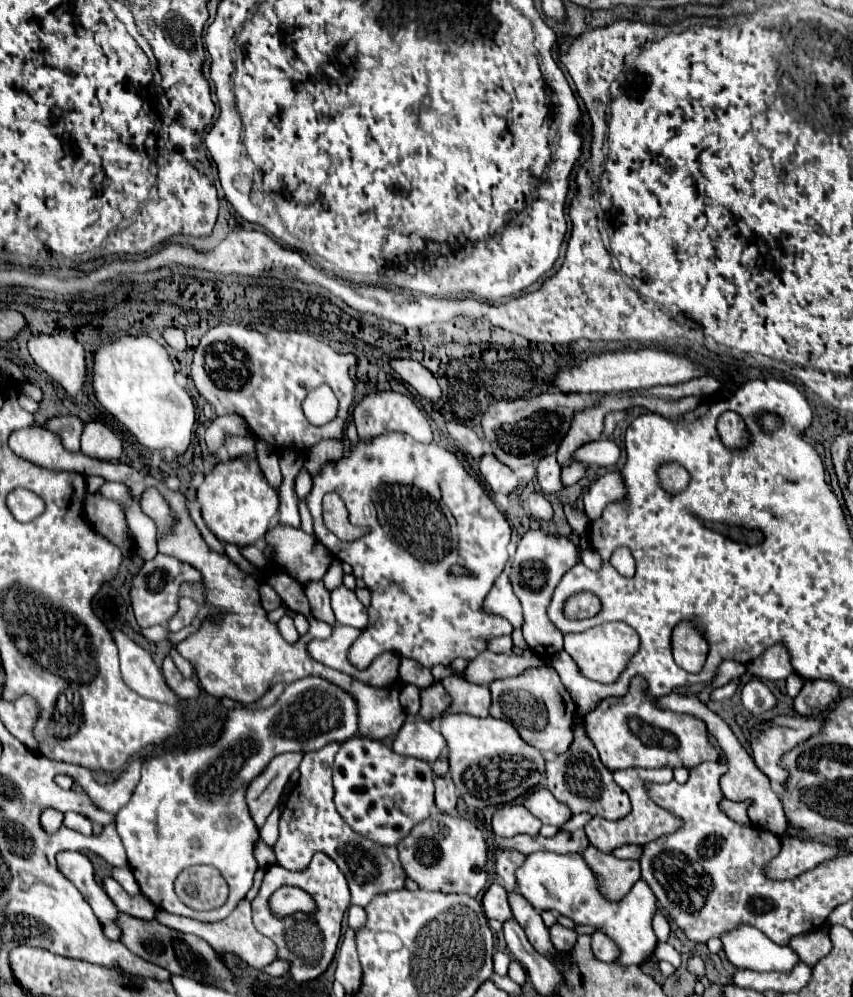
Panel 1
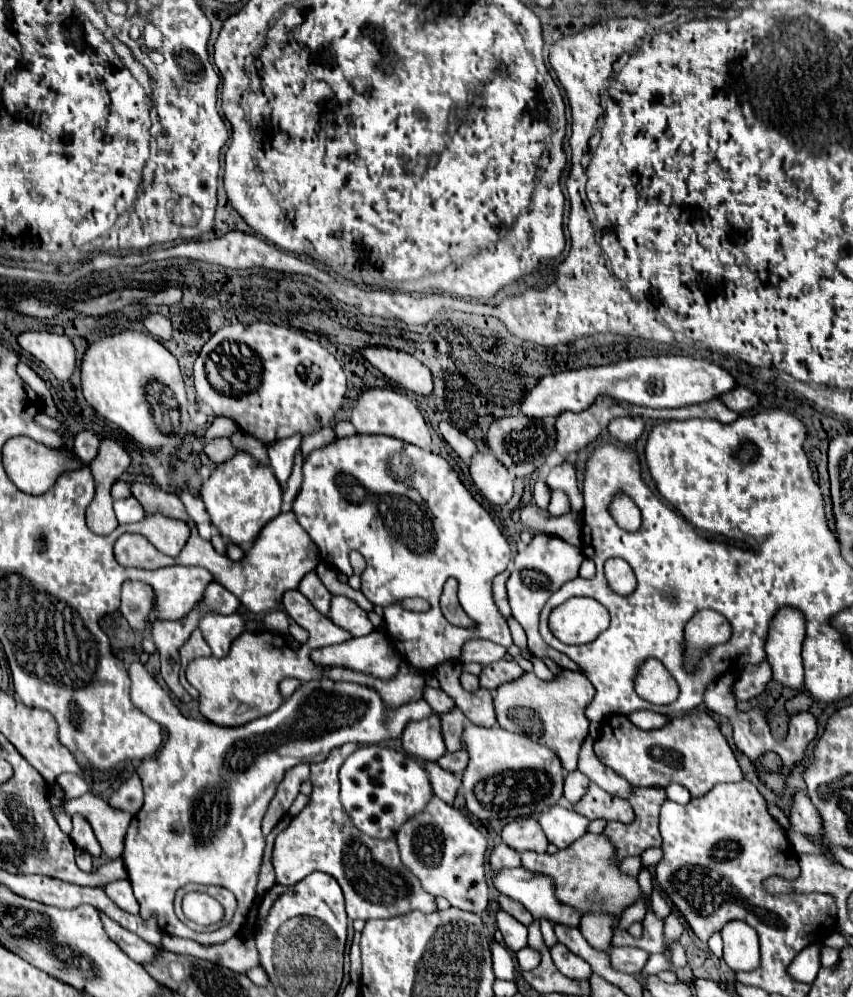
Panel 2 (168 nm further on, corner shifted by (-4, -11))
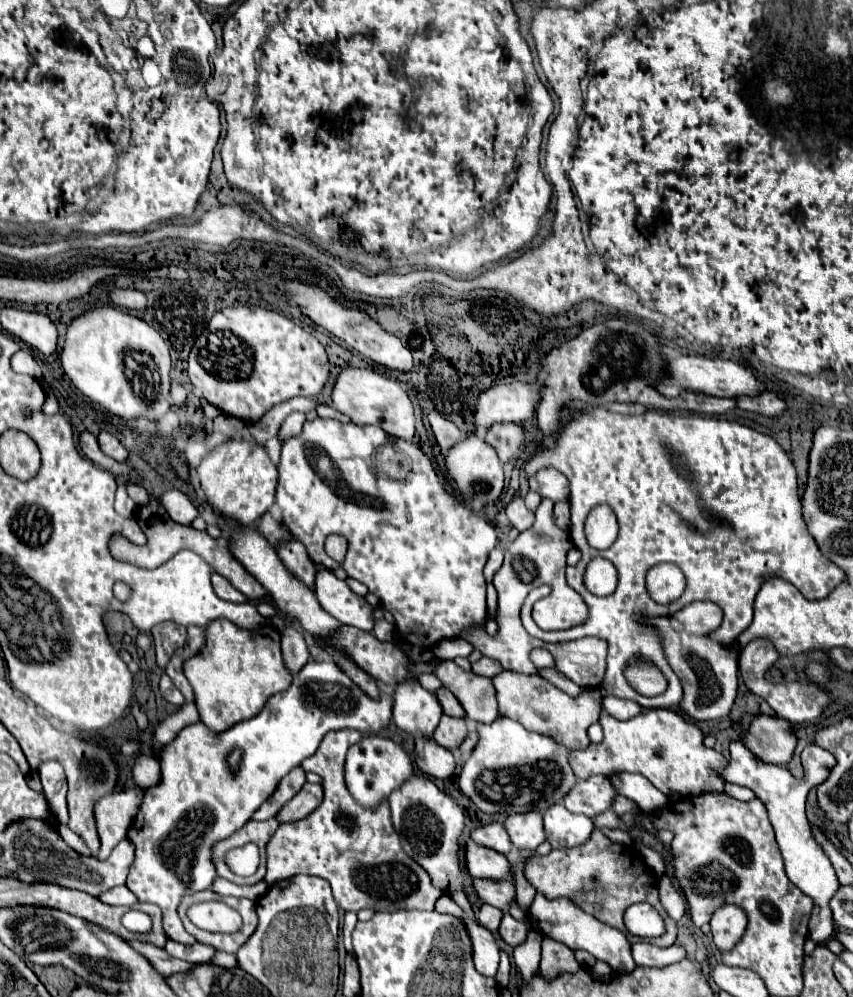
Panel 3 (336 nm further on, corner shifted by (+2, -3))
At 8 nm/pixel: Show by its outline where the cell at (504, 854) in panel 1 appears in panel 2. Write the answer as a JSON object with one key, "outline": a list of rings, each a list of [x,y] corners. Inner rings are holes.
{"outline":[[[500,843],[492,855],[490,855],[490,865],[494,871],[502,871],[502,869],[512,869],[512,867],[520,867],[520,855],[516,851],[512,851],[508,845]]]}

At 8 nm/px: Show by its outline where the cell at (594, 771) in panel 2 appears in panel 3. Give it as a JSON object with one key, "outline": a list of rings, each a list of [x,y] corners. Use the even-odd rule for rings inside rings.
{"outline":[[[619,773],[610,775],[609,779],[617,793],[634,801],[643,813],[650,814],[669,803],[668,797],[640,774]]]}

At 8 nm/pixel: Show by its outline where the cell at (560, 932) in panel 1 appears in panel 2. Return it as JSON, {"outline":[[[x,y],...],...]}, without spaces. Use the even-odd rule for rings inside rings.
{"outline":[[[556,943],[552,949],[552,961],[558,967],[558,971],[570,979],[578,979],[578,981],[586,981],[592,975],[592,967],[578,955],[574,955],[566,945]]]}

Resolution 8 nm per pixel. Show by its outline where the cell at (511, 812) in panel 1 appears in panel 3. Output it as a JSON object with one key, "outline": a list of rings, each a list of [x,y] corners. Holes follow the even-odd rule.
{"outline":[[[538,811],[510,815],[504,825],[510,835],[512,845],[518,849],[534,851],[540,843],[546,841],[544,827],[542,827],[542,815]]]}

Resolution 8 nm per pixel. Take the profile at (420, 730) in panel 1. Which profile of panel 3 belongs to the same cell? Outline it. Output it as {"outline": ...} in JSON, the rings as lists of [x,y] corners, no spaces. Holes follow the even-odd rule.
{"outline":[[[416,679],[402,681],[394,687],[392,719],[406,733],[420,733],[432,737],[440,717],[442,707],[434,693],[426,691]]]}

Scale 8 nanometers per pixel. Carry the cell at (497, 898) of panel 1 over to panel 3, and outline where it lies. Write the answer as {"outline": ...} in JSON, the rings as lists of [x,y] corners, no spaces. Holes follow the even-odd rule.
{"outline":[[[504,913],[504,919],[500,923],[500,937],[504,939],[504,943],[508,943],[510,947],[518,947],[526,941],[530,927],[526,921],[516,921],[512,915]]]}

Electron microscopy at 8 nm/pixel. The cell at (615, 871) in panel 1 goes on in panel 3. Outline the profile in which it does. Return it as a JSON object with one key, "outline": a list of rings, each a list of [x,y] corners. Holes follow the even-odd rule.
{"outline":[[[474,879],[472,881],[474,885],[474,891],[478,893],[478,897],[488,903],[488,905],[494,905],[502,911],[508,909],[508,905],[516,899],[516,893],[514,893],[514,885],[512,881],[490,881],[490,879]]]}

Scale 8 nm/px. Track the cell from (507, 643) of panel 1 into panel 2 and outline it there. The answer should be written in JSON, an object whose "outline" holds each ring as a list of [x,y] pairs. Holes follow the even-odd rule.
{"outline":[[[474,639],[474,641],[468,641],[464,647],[462,647],[462,663],[480,663],[480,665],[488,665],[492,661],[498,661],[498,659],[504,659],[508,655],[506,647],[502,645],[496,645],[492,641],[486,641],[486,639]]]}

